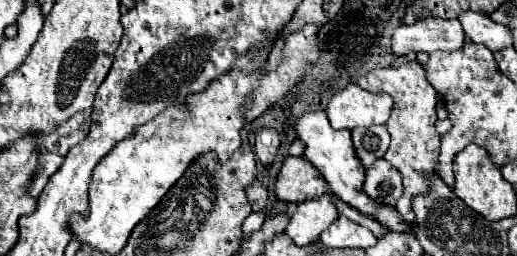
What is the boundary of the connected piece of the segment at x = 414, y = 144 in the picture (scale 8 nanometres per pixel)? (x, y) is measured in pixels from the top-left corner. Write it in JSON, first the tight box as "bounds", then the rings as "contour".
{"bounds":[357,62,439,226],"contour":[[[409,62],[409,64],[401,64],[397,68],[375,68],[369,74],[361,76],[357,80],[357,84],[363,90],[369,92],[383,92],[389,94],[395,104],[393,104],[393,112],[391,118],[387,120],[387,130],[391,134],[391,146],[385,152],[385,160],[391,162],[403,176],[403,198],[399,198],[399,202],[395,204],[395,210],[399,212],[399,216],[409,224],[415,226],[415,214],[411,210],[411,198],[415,194],[423,194],[429,188],[429,182],[425,180],[425,174],[435,172],[435,158],[439,156],[439,134],[435,132],[435,104],[437,104],[437,92],[435,88],[427,82],[423,68],[417,62]]]}

